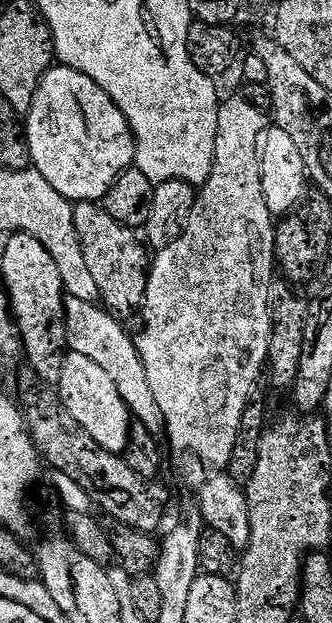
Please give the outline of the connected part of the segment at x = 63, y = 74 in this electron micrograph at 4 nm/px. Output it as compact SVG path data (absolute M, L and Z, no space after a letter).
M60 63L43 75L23 124L32 168L43 175L59 195L74 203L100 202L109 186L134 164L137 156L137 141L129 120L119 111L111 95L87 75Z

